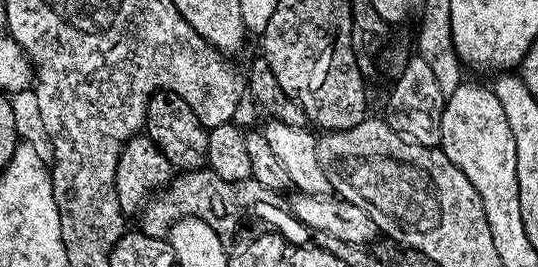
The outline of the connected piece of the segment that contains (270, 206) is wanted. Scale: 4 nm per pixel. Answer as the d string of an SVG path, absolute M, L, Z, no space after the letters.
M208 168L200 170L187 170L178 173L168 186L164 187L152 200L145 203L139 211L139 219L141 218L140 233L145 234L148 238L165 238L170 226L174 226L180 218L198 218L207 224L211 224L211 228L215 228L215 232L219 236L219 240L227 248L240 248L252 242L256 235L266 232L276 232L282 236L290 236L296 230L299 230L299 223L293 217L293 211L281 206L277 203L278 195L272 190L268 190L263 186L254 182L252 178L243 180L242 182L232 182L231 180L223 180L219 175Z

